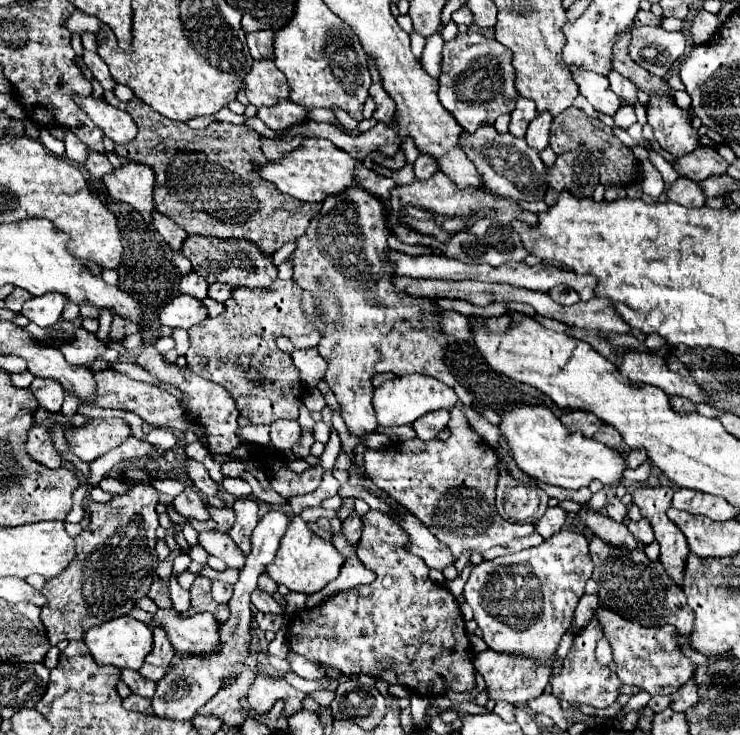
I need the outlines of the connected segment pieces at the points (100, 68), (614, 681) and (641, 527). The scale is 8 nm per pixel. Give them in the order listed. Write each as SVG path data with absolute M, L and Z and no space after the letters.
M84 49L84 63L86 67L92 71L92 75L100 81L100 85L108 91L108 89L114 89L116 81L112 79L110 71L108 71L108 65L96 55L96 53L90 53L88 49Z
M590 619L590 623L578 635L574 635L572 649L566 655L560 673L550 677L552 693L558 699L564 699L568 703L578 703L578 705L594 705L594 707L608 707L616 701L616 697L620 695L620 679L608 667L598 665L594 657L594 641L600 639L602 639L602 629L598 627L596 619Z
M640 519L640 521L636 521L636 523L628 523L628 529L632 531L632 535L638 539L638 541L642 541L642 543L652 543L655 540L654 531L652 531L652 527L650 527L650 521L648 519Z

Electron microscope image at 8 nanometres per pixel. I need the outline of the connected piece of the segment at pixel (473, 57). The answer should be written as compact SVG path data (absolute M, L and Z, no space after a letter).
M474 31L458 33L444 45L442 75L440 75L440 103L458 119L460 127L474 133L484 121L494 123L498 115L514 109L518 91L514 89L512 55L496 39L486 39Z

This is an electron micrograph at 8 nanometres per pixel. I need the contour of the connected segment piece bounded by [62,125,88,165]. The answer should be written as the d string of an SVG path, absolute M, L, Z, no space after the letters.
M62 125L62 131L64 131L64 145L66 145L66 157L72 161L72 163L78 163L82 165L86 161L86 155L88 155L88 149L86 145L82 145L82 141L76 137L76 133L68 127L68 125Z

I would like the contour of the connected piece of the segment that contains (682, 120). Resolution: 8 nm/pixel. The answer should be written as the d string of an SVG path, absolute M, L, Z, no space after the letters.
M650 95L646 113L656 141L670 155L686 155L700 145L698 131L690 127L690 119L672 97L662 99L660 95Z

